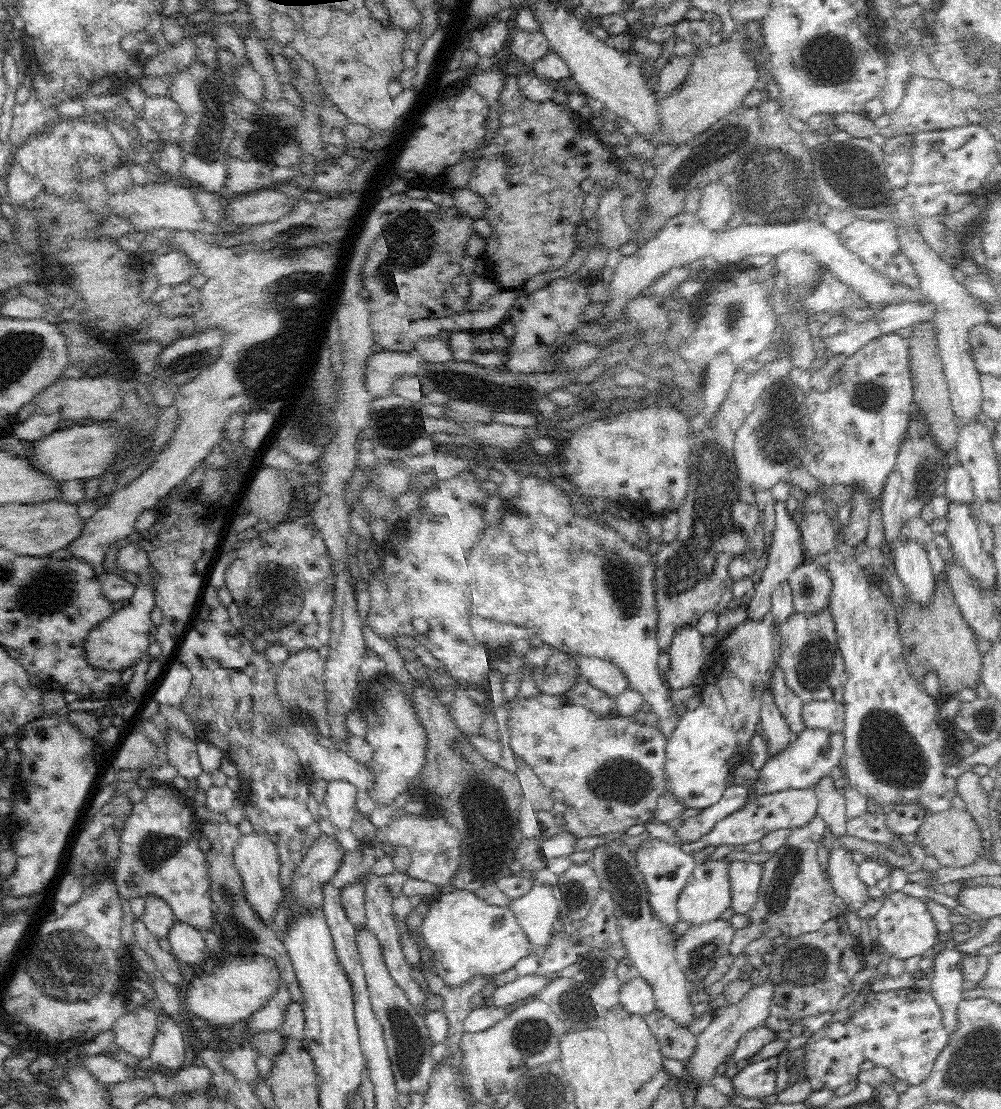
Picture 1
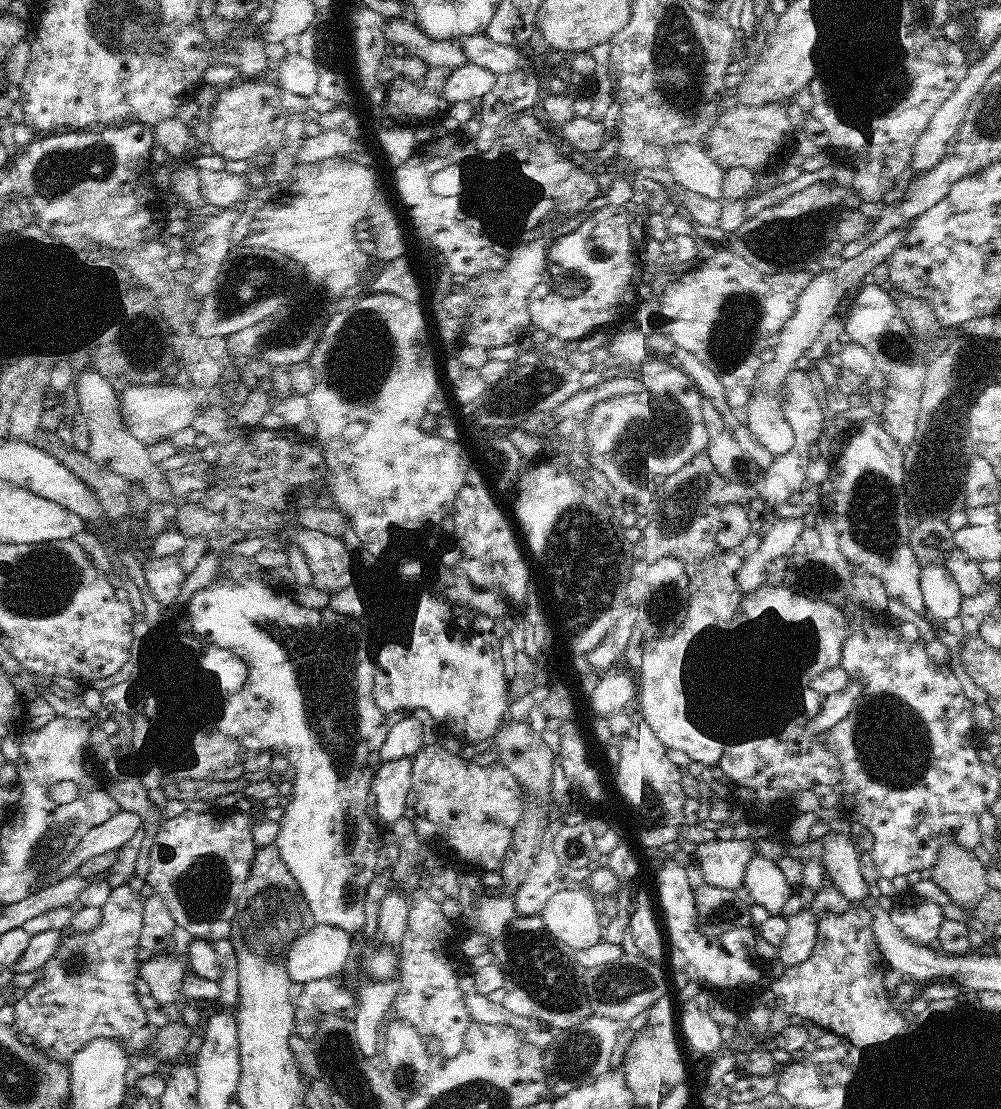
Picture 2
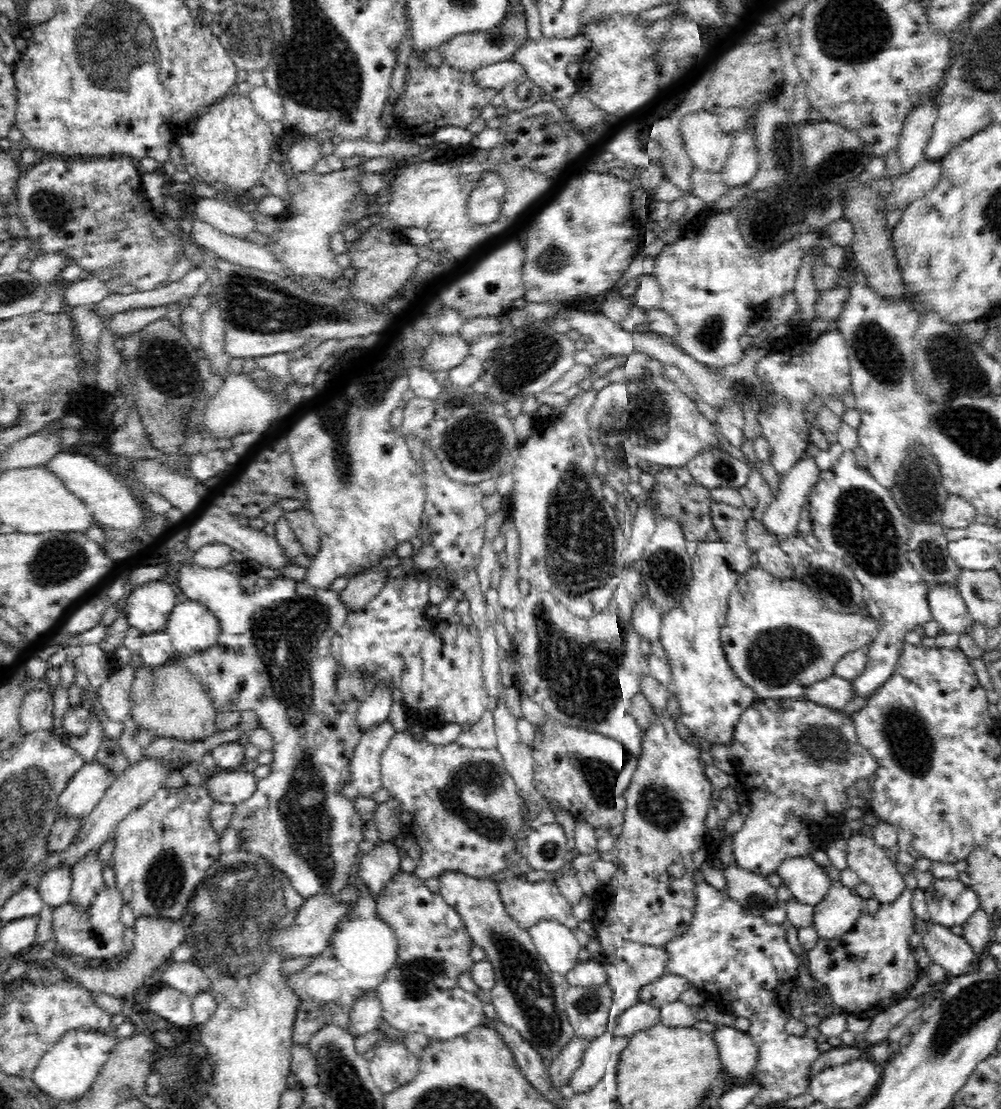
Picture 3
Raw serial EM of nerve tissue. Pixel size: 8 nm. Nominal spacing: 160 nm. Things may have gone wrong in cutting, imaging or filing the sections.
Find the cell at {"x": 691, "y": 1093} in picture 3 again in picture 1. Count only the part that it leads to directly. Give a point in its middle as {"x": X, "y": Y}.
{"x": 621, "y": 1082}

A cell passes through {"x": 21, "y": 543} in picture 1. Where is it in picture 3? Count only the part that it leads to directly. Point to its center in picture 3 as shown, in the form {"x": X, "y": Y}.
{"x": 30, "y": 499}

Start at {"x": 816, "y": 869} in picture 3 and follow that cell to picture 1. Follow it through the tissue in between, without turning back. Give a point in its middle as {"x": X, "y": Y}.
{"x": 746, "y": 876}

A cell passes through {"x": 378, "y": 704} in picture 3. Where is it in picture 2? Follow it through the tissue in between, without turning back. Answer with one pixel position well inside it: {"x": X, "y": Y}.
{"x": 404, "y": 740}

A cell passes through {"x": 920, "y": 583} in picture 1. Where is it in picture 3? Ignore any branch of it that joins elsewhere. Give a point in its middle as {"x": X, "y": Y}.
{"x": 949, "y": 610}

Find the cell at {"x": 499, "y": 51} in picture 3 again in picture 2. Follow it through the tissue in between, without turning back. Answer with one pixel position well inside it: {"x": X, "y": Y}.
{"x": 442, "y": 53}

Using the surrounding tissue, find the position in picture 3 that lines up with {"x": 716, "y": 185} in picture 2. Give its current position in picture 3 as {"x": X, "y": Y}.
{"x": 709, "y": 148}

